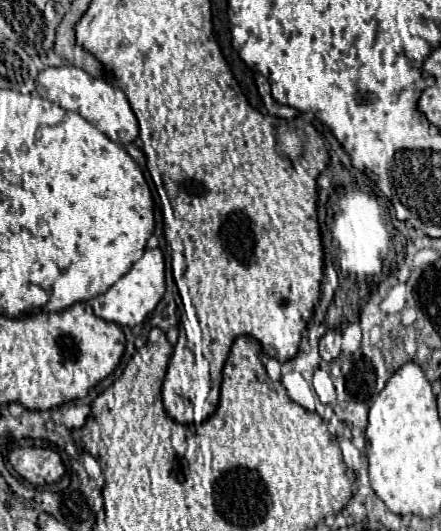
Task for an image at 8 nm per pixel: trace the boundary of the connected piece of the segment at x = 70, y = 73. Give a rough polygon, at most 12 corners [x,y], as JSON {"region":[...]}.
{"region":[[75,65],[47,67],[37,93],[129,145],[137,117],[121,89]]}

